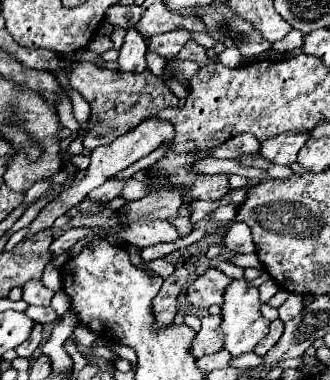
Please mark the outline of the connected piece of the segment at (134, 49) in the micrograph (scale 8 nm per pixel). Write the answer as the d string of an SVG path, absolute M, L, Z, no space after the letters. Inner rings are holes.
M130 27L124 37L124 45L120 47L120 57L118 65L120 71L130 71L130 73L142 73L146 69L146 41L144 37Z

